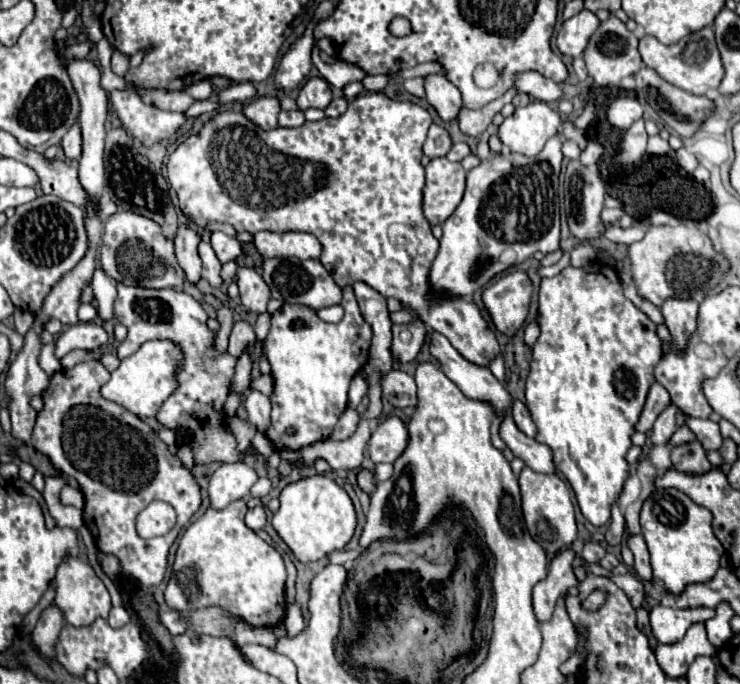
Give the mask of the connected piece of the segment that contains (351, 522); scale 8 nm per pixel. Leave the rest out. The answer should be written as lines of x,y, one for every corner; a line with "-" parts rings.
316,474
316,476
302,478
294,484
288,484
280,492
280,510
272,518
272,526
276,528
280,538
288,544
288,548
294,552
294,556
300,562
312,562
312,560
326,558
334,550
344,550
344,546
350,542
350,538
354,536
354,530
356,530
356,510
354,510
350,496
346,494
346,490
342,486
338,486
326,474

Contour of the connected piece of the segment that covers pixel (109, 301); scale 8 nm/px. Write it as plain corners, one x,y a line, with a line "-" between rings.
98,268
94,272
94,278
92,278
92,290
94,290
94,300
98,304
98,316
102,322
108,322
114,314
114,298
116,298
116,286
114,282
104,274
102,268

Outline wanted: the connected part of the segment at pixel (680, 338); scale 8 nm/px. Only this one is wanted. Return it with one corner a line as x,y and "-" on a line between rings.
668,298
662,308
664,324
668,326
674,346
682,352
684,346
688,344
690,334
696,330
696,314
698,314
698,302
696,300
678,300
678,298

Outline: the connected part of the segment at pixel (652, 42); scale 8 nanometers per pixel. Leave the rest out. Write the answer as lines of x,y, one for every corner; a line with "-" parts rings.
702,28
698,32
692,32
690,36
682,38
680,42
666,46
662,42
658,42
652,36
644,36
640,40
640,54
642,60
648,68
656,70
666,82
690,92
690,94
704,94
710,88
718,88
722,76
724,76
724,66
720,60
720,52
716,48
716,40
714,40
714,30
712,28

